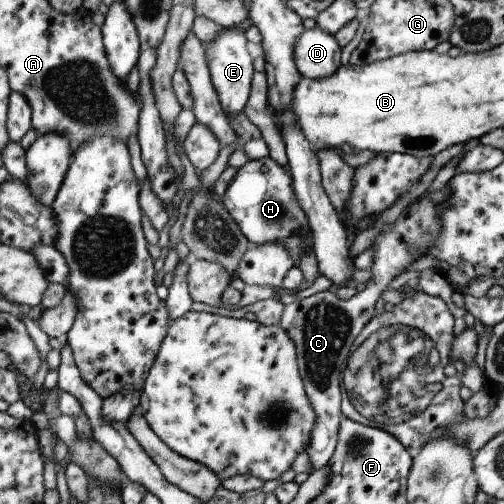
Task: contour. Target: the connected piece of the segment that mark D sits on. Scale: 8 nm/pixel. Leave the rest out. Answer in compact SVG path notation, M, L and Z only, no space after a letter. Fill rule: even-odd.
M313 27L305 29L295 44L295 62L299 72L308 79L327 78L339 70L341 46L332 34Z

